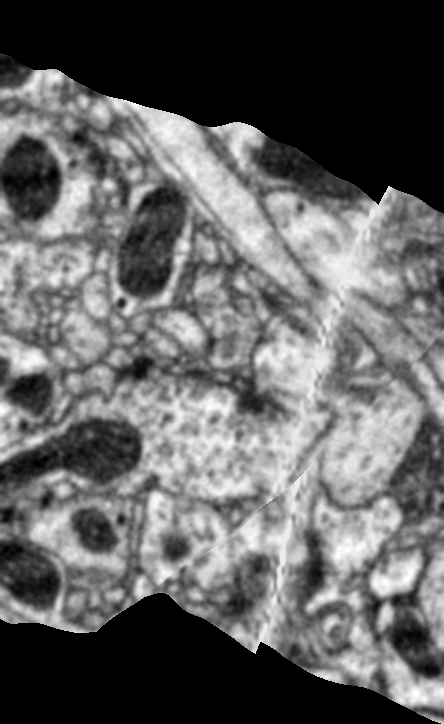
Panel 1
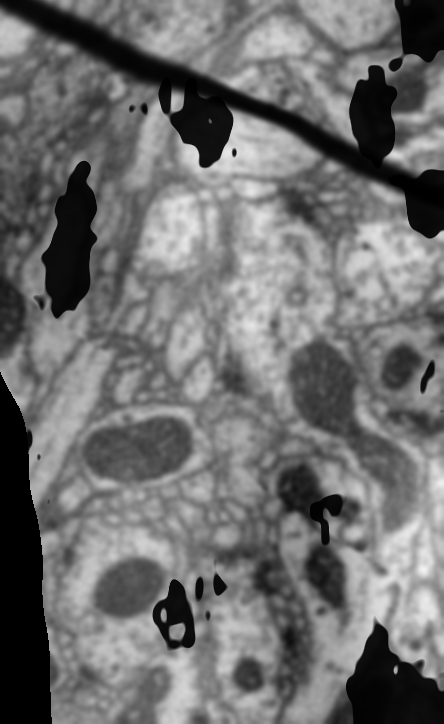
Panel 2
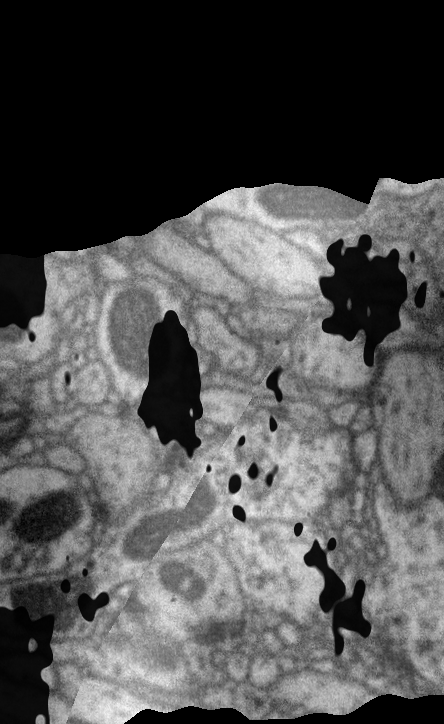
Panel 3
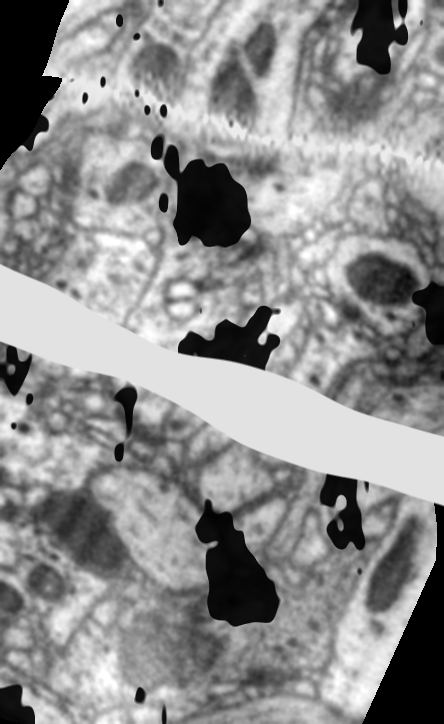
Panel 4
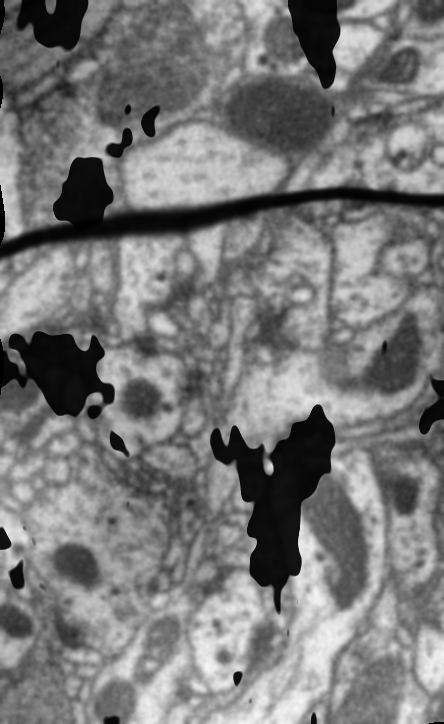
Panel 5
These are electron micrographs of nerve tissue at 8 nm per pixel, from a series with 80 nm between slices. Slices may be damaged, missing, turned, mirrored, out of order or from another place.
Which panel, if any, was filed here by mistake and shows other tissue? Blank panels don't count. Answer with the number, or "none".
none

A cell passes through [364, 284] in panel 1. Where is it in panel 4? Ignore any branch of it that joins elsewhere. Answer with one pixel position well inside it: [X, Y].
[409, 413]

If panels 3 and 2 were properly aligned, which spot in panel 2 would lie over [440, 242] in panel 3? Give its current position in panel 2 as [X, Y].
[46, 130]

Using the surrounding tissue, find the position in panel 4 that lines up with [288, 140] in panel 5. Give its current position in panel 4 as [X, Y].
[89, 508]

